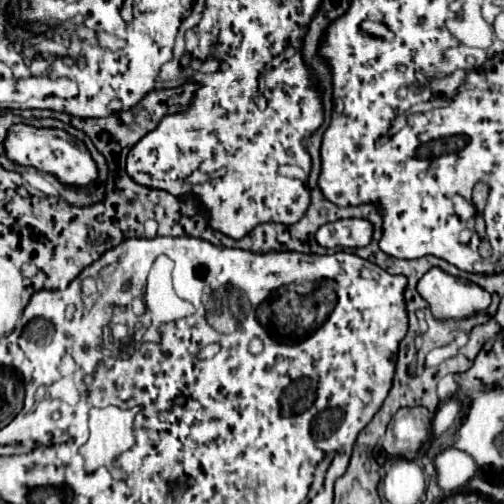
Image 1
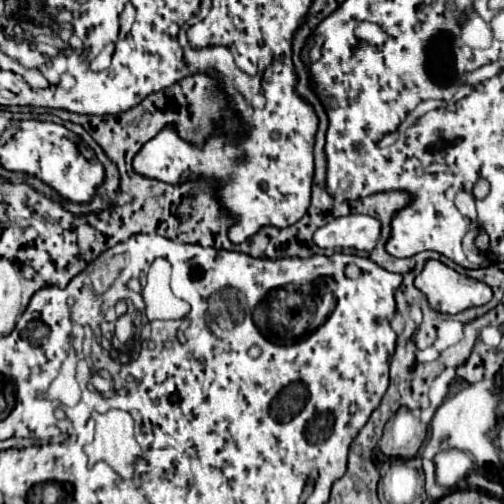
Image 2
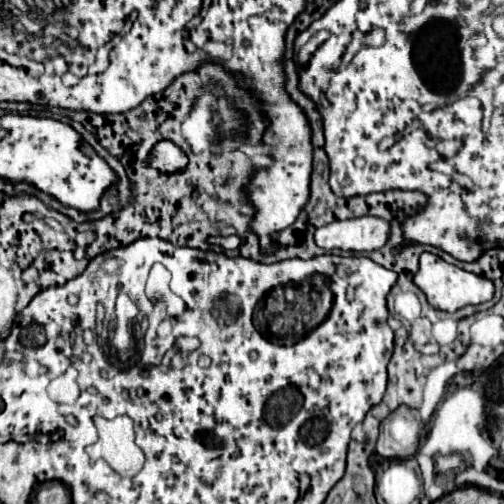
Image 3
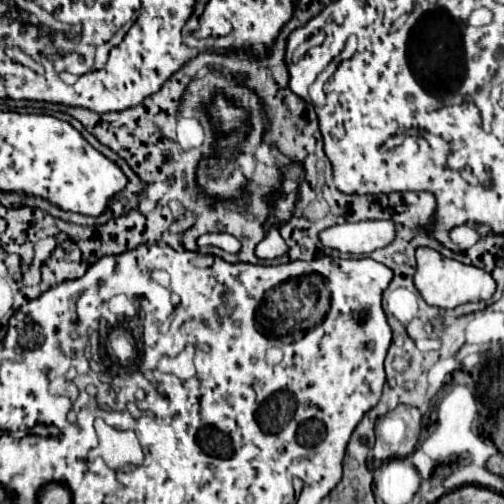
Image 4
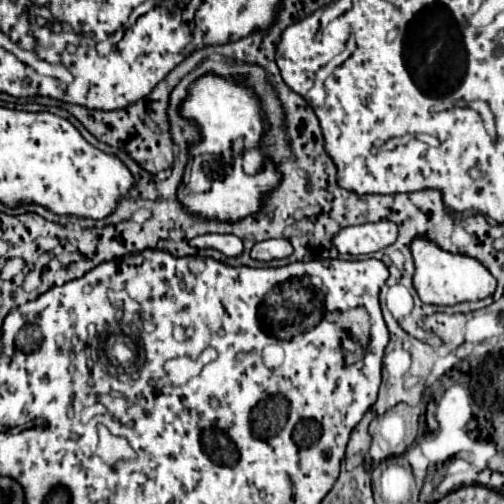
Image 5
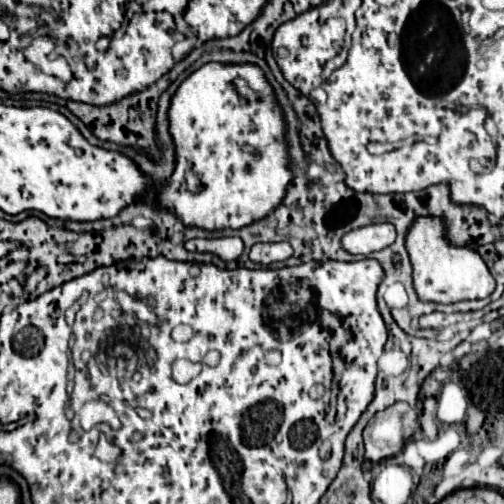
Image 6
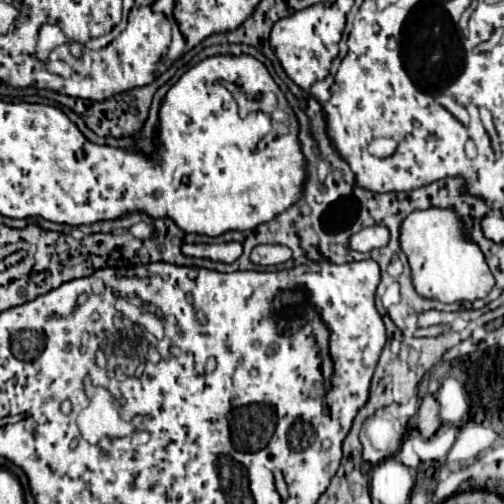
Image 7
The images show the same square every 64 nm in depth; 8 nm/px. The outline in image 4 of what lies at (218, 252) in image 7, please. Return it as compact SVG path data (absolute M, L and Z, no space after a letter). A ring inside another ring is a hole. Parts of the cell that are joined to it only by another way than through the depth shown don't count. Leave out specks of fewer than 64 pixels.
M225 232L207 233L200 236L198 238L198 246L215 246L224 250L224 252L230 252L230 254L236 254L242 248L238 238L234 238L234 236L230 236L230 234Z

